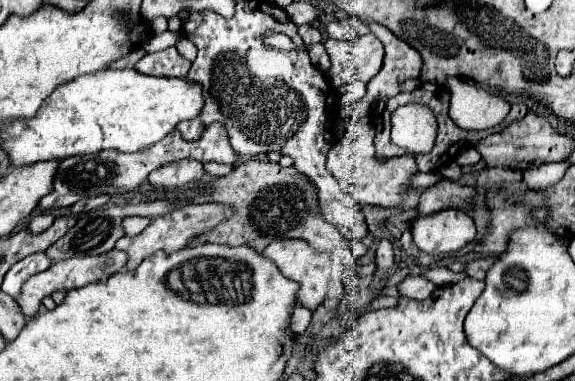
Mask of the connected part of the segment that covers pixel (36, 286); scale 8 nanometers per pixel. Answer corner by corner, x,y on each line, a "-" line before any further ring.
111,250
107,254
101,254
101,256
87,256
87,258
71,258
71,260
63,260
63,262
55,262
49,270
41,272
41,274
35,274
31,276
23,288
21,288
21,294
17,296
17,304
23,312
23,316
31,318
37,314
37,308
41,306
41,300
45,296
51,296
55,290
73,290
73,288
81,288
85,284
91,284
91,282
99,282
99,280
107,280
107,276
119,272
125,268
125,260
127,256
119,250

